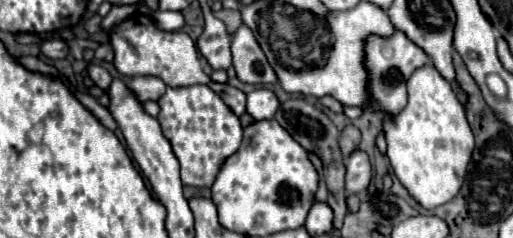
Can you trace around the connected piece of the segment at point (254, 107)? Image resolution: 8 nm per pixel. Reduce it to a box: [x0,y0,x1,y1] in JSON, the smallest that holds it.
[246,89,278,119]

